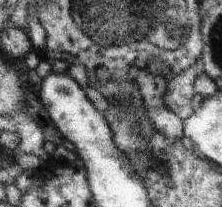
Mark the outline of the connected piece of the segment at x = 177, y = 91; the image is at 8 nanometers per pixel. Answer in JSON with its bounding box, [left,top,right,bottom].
[165,60,205,119]

